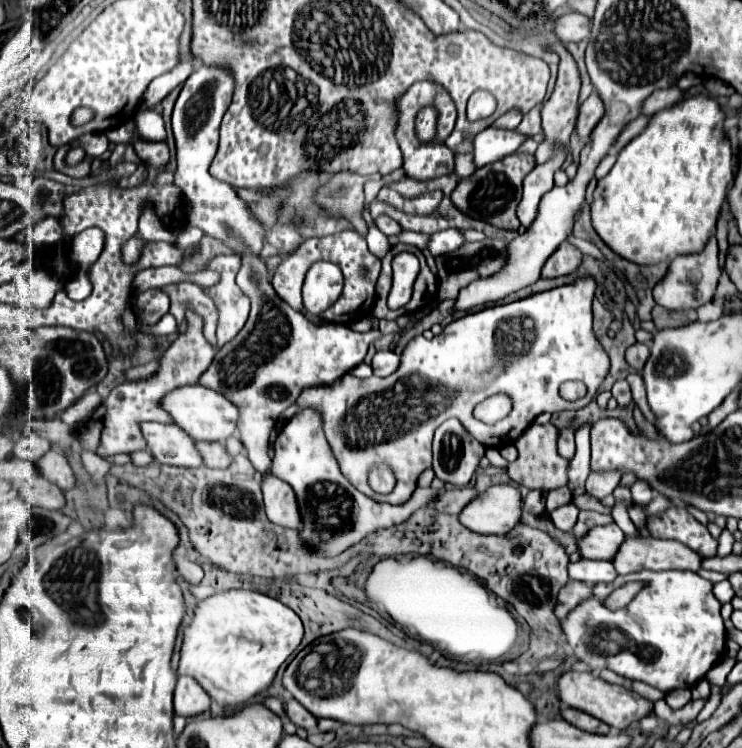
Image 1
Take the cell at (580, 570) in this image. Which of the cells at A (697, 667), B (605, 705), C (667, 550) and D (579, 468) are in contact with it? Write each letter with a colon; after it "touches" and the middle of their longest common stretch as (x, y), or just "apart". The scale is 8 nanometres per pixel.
A: touches (605, 582)
B: apart
C: touches (614, 567)
D: apart

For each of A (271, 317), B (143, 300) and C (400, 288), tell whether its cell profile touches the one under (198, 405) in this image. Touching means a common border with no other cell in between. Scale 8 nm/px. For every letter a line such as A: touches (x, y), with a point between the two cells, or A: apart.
A: touches (226, 397)
B: apart
C: apart

